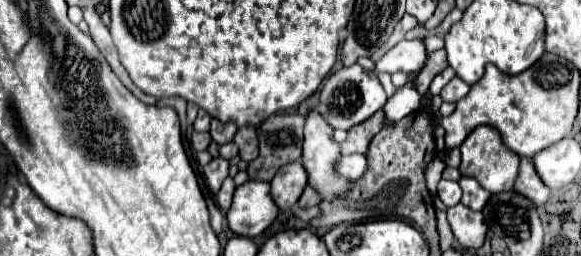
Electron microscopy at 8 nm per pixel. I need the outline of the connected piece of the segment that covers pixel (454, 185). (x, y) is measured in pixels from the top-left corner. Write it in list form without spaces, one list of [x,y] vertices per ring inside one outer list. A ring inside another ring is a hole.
[[[441,179],[439,181],[439,191],[437,191],[437,197],[447,205],[447,207],[453,207],[461,201],[461,187],[457,181],[445,181]]]

